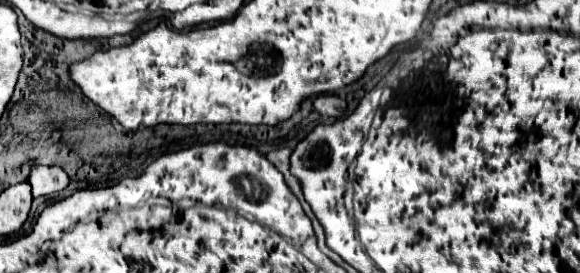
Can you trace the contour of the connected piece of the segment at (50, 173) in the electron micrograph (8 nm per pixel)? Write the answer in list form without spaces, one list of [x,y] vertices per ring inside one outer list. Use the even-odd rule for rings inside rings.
[[[32,166],[28,184],[32,186],[32,196],[50,196],[54,192],[60,192],[68,186],[70,178],[60,166]]]

